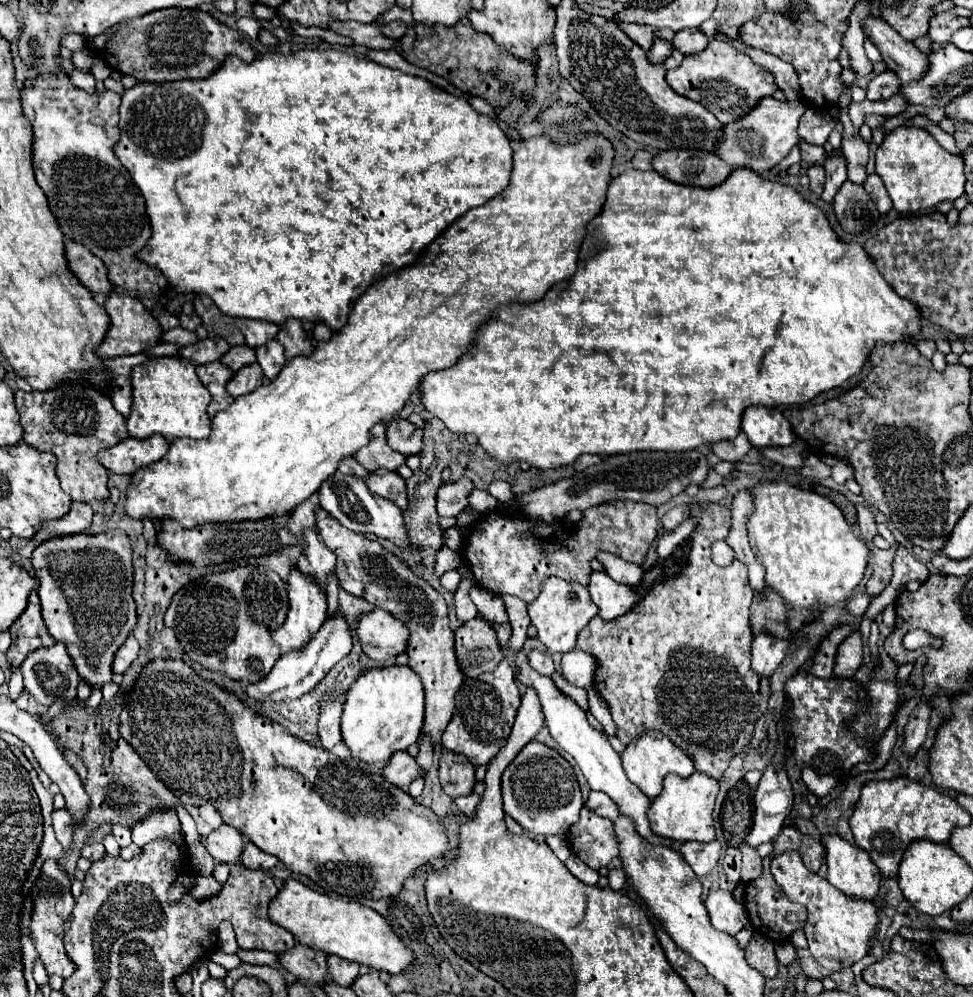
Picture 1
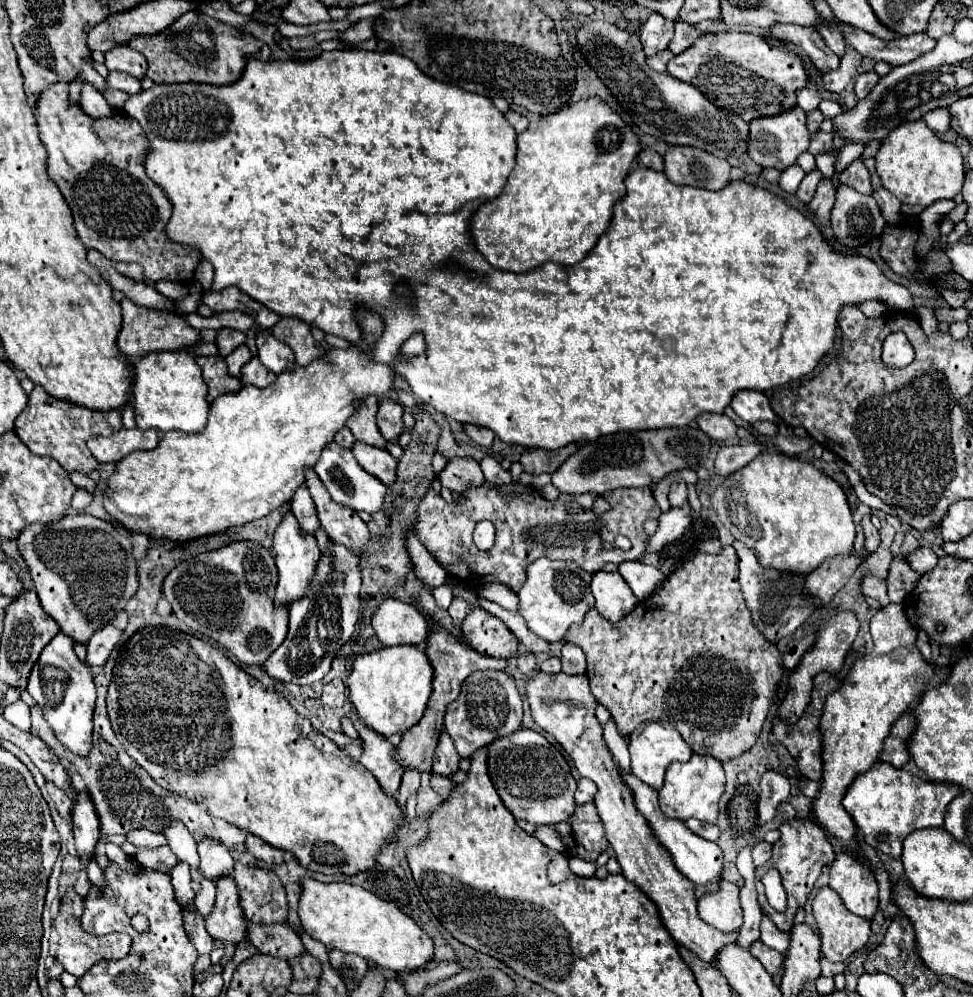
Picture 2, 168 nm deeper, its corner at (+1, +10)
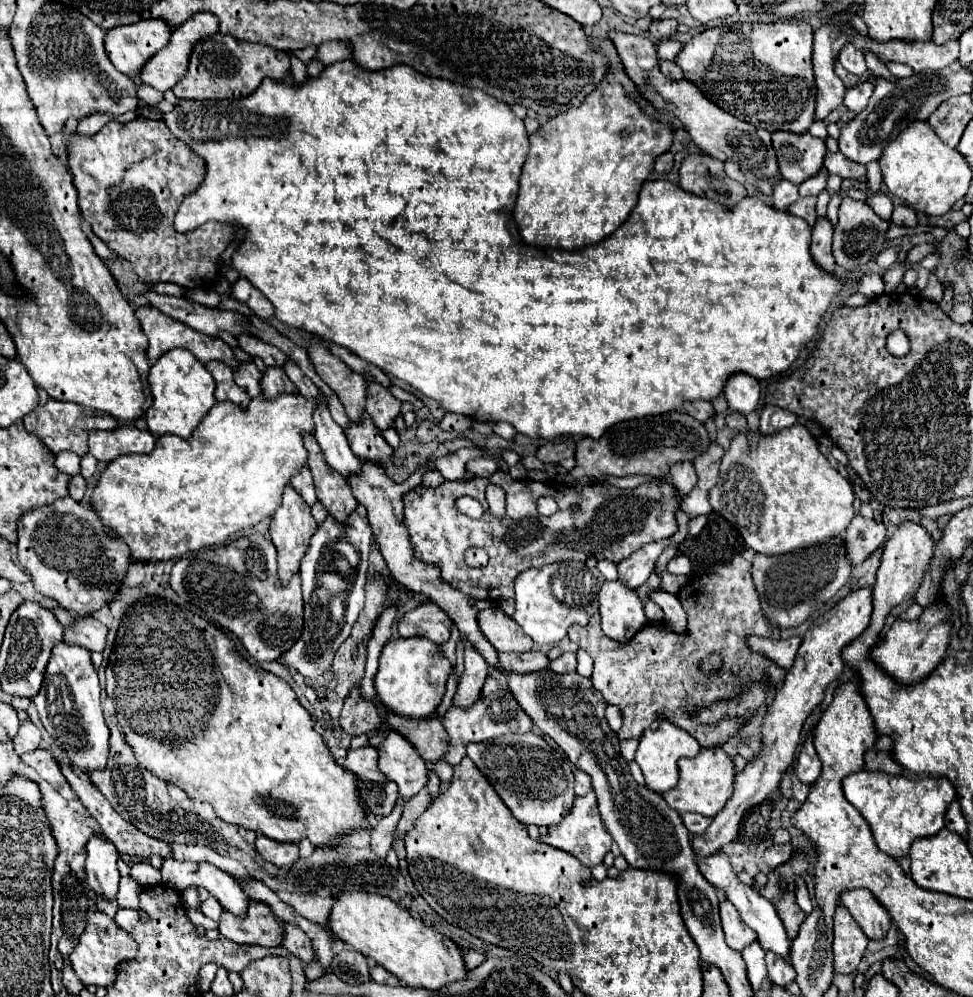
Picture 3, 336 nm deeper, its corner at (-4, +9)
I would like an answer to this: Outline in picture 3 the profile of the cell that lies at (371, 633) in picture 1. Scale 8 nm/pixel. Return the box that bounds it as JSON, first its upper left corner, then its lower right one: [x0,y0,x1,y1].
[398,602,452,644]

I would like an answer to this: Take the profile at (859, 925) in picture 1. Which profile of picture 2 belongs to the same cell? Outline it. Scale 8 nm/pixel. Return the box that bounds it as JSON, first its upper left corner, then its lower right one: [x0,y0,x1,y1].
[813,887,871,961]

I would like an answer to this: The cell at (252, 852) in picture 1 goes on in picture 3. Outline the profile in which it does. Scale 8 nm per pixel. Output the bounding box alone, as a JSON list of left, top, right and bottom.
[256,836,298,866]

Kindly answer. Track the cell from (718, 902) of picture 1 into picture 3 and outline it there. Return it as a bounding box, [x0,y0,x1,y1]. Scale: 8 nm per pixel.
[720,900,756,952]

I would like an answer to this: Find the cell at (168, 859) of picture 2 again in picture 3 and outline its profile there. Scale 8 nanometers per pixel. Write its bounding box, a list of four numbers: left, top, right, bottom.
[160,858,250,916]

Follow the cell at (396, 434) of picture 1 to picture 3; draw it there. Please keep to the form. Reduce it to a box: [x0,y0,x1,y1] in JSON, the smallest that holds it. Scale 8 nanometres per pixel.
[366,384,402,430]

